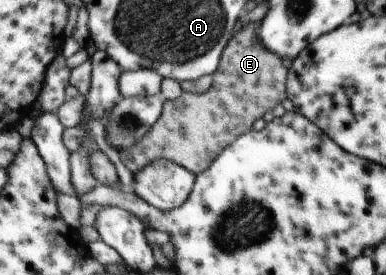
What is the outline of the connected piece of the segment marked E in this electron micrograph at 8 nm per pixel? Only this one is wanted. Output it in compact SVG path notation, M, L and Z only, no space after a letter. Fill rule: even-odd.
M258 22L247 24L235 34L223 50L218 70L212 75L207 92L182 91L172 100L164 100L162 112L149 130L135 144L117 150L123 166L132 174L155 159L182 165L197 177L234 138L251 128L251 124L285 100L285 74L281 59L258 41Z

